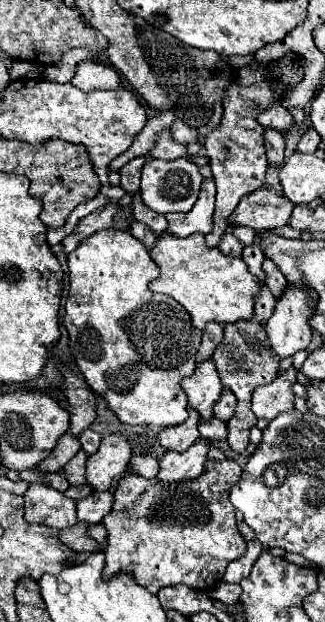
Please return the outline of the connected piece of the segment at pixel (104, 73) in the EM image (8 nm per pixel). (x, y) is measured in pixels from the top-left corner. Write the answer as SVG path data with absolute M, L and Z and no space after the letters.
M86 60L76 66L76 74L70 82L84 92L112 90L112 88L120 86L120 76L114 68L110 68L106 64L94 64L94 62Z

